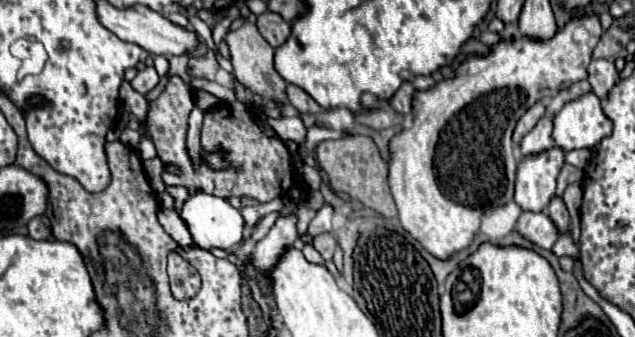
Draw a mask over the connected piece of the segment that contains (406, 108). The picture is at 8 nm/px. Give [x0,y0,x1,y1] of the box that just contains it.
[388,81,414,115]

